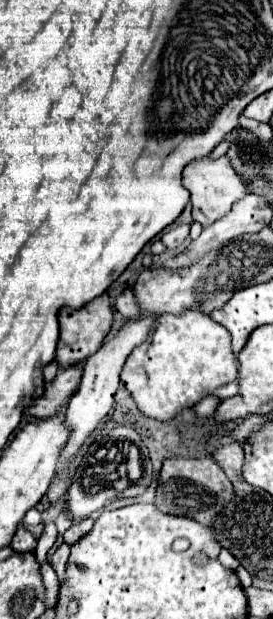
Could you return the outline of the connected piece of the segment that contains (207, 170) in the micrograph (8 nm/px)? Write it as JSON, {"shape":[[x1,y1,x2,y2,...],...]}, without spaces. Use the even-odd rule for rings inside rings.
{"shape":[[223,154,221,158,205,156,199,160,193,160,183,170,183,186,191,192,193,221,201,222,203,226,209,226,221,216,225,216,231,210,231,206,247,194,247,186,243,178,239,178,239,174,233,170,227,154]]}

